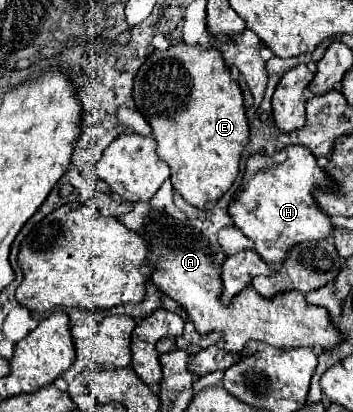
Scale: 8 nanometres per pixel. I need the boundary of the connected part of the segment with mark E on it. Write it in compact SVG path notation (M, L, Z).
M185 41L171 45L167 51L153 51L135 75L133 99L141 115L153 129L157 141L157 155L171 167L171 183L183 199L199 209L207 201L217 201L235 181L239 173L239 159L249 141L249 123L243 107L243 93L233 81L225 59L215 47L187 45Z

